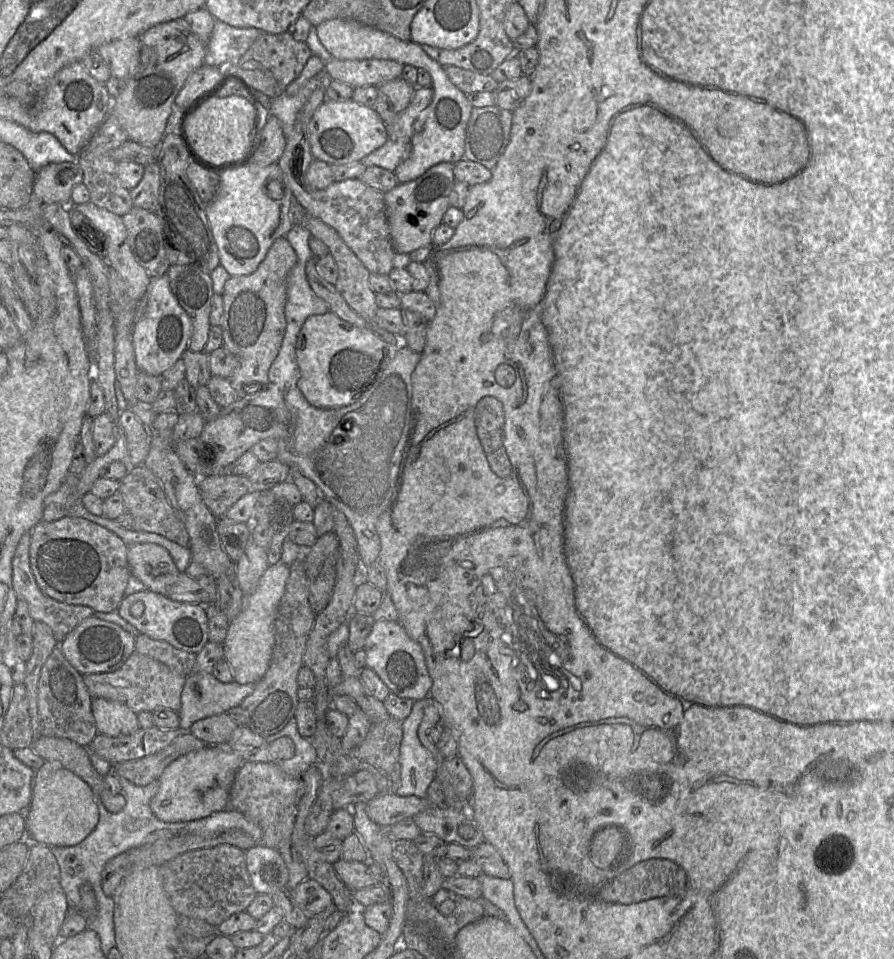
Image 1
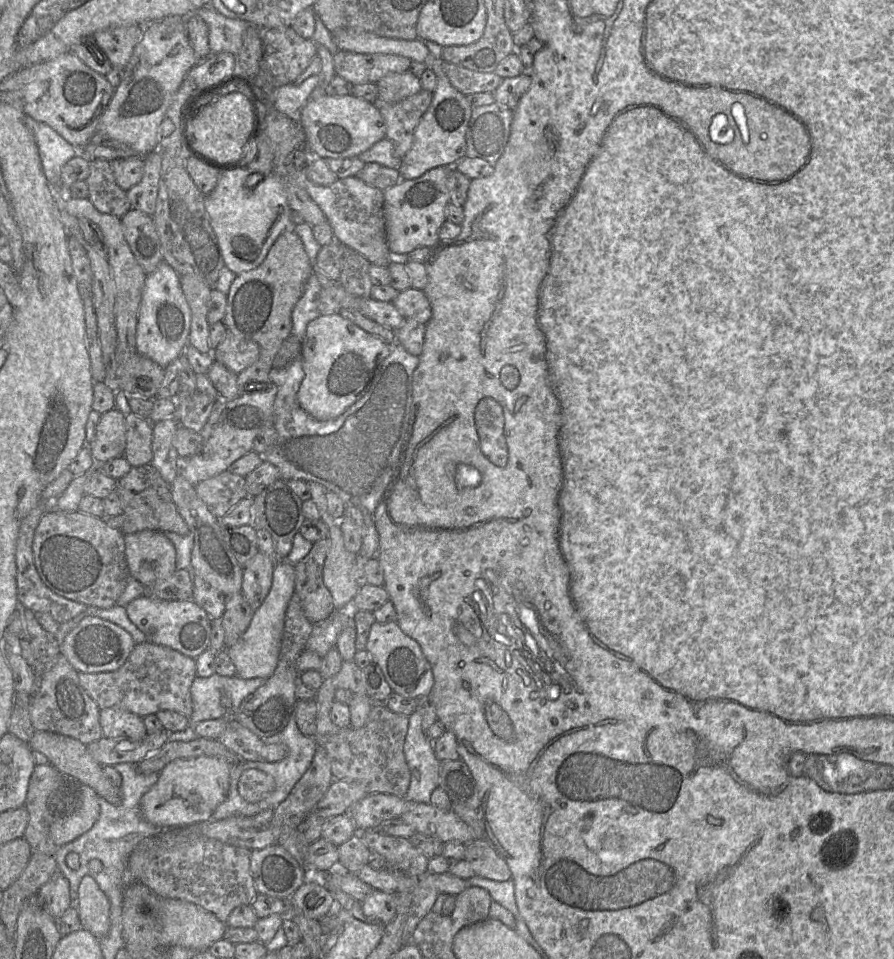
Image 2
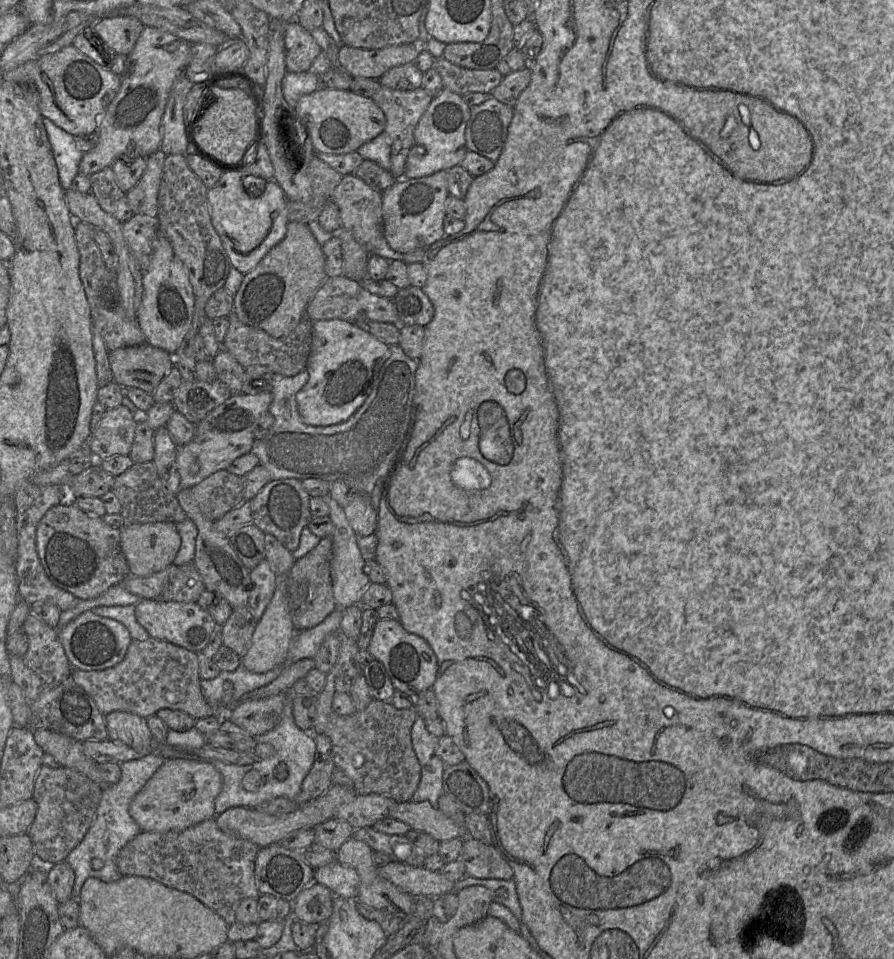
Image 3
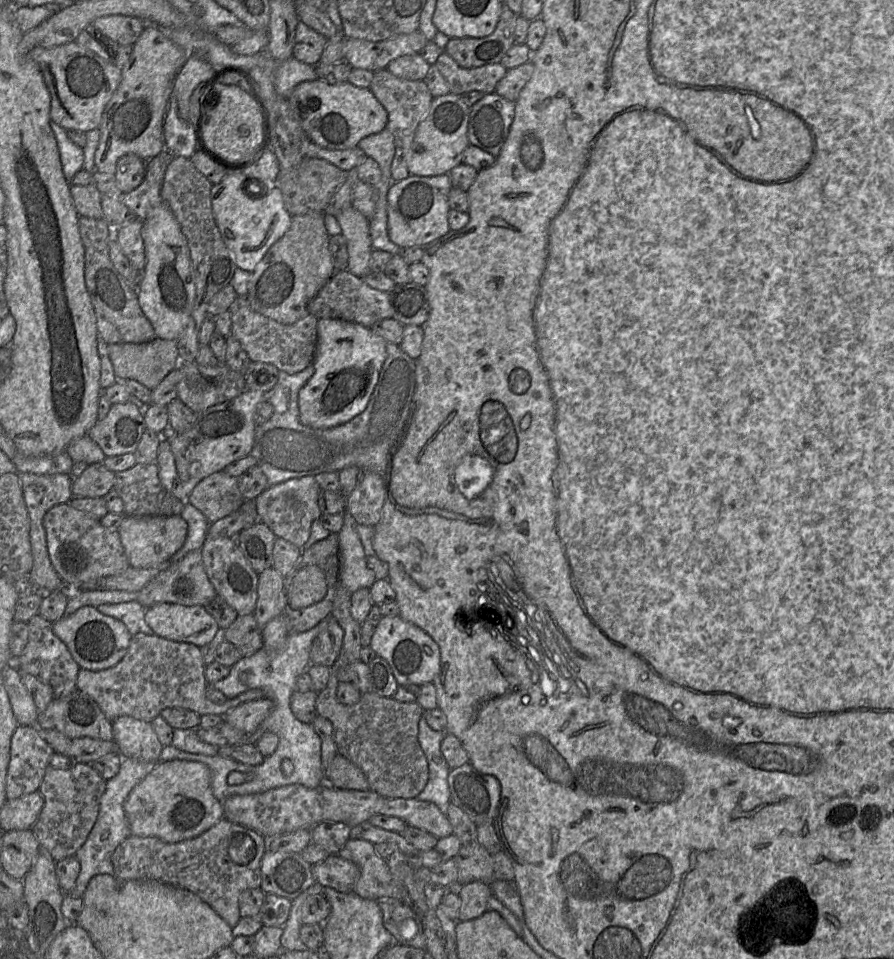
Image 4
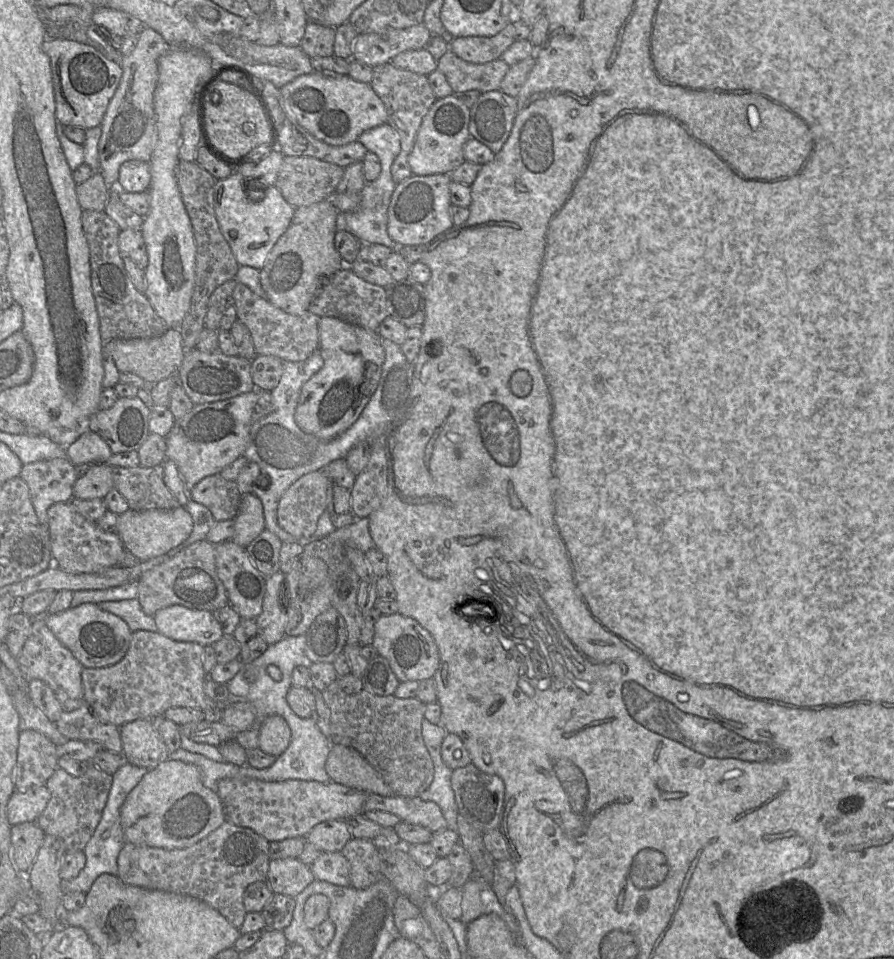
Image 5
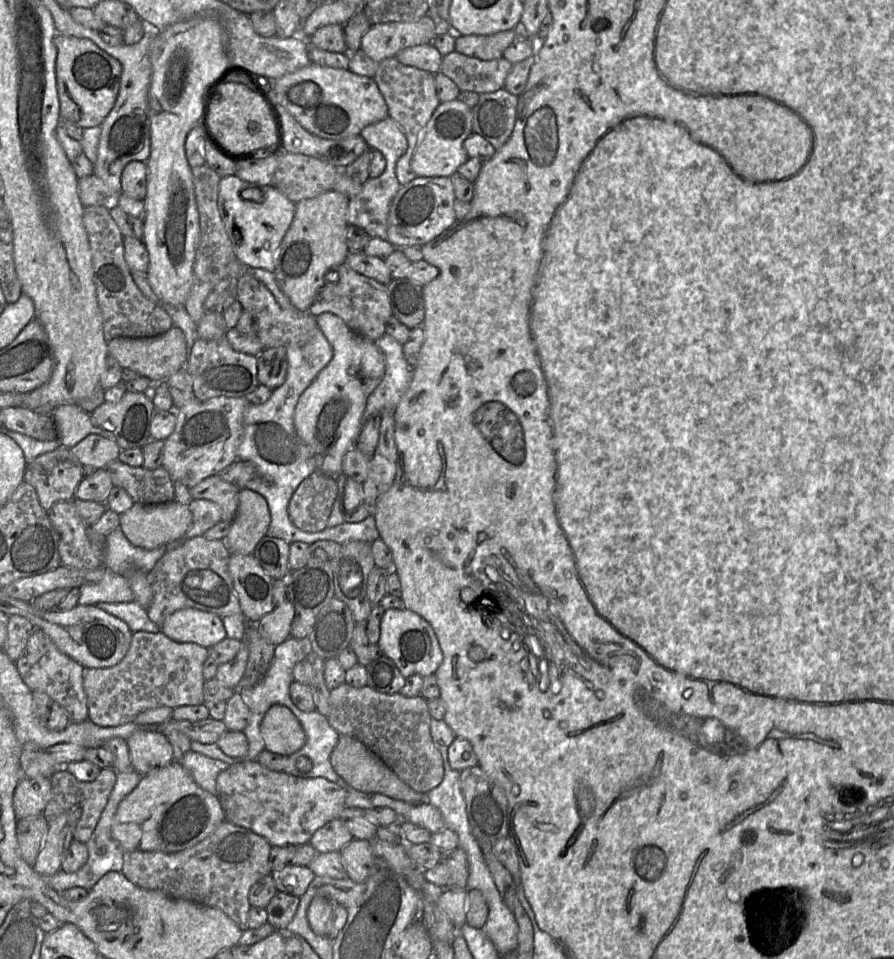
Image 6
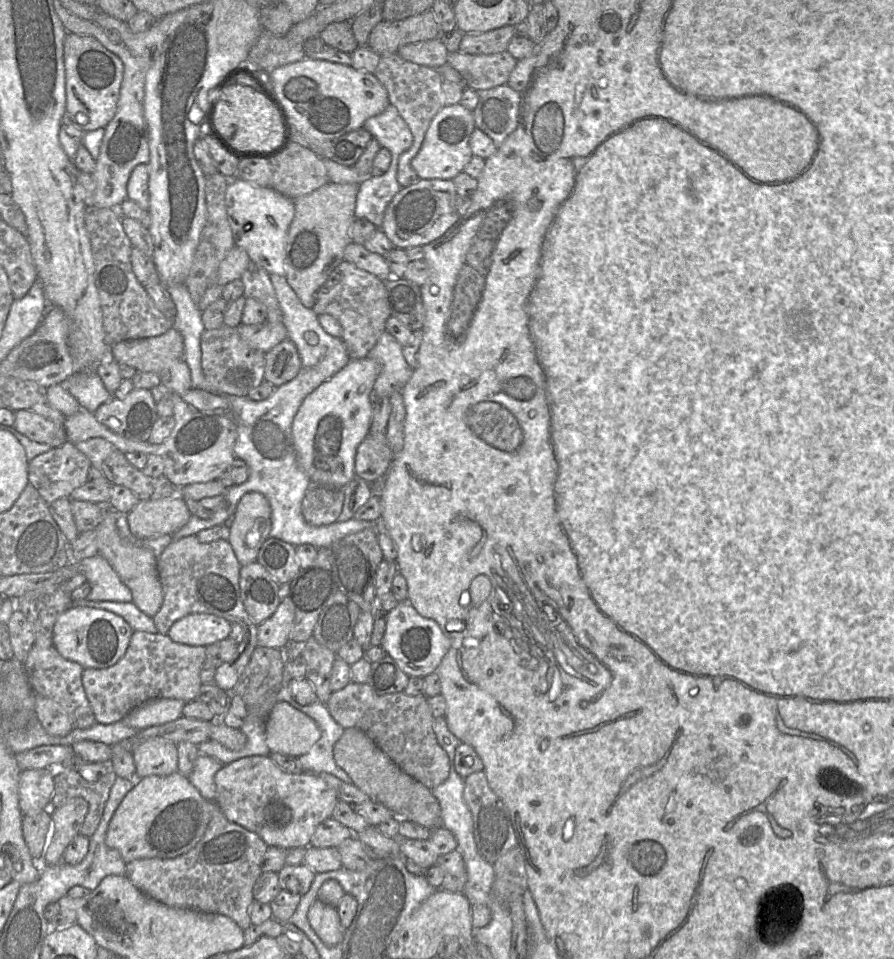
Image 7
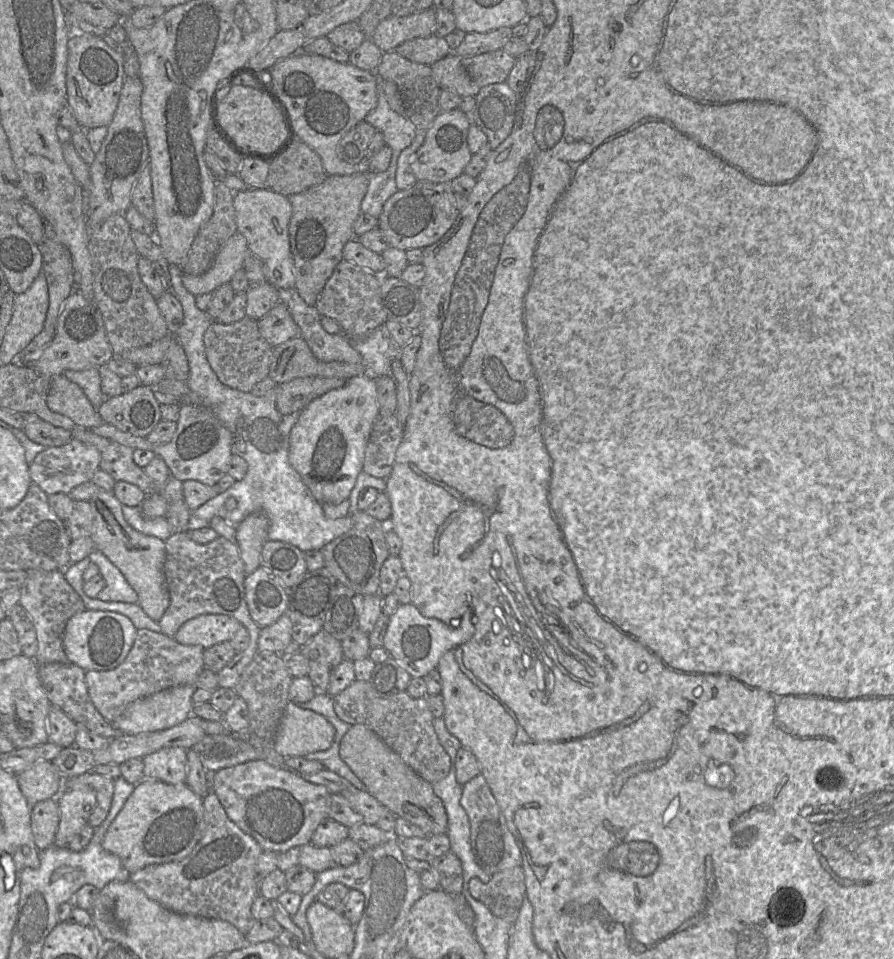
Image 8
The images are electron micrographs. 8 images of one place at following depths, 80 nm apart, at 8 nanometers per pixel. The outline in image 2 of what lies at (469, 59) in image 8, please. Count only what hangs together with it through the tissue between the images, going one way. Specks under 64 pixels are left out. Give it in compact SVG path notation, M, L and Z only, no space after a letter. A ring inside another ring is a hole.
M440 61L440 68L451 85L463 95L482 92L493 93L503 79L495 72L476 72L446 61Z

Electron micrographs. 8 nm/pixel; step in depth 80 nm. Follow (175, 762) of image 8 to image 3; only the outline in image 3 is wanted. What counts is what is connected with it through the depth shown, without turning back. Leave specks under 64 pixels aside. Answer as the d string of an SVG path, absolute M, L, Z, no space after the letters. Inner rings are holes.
M124 711L105 715L108 739L120 741L136 751L153 749L155 741L146 719Z

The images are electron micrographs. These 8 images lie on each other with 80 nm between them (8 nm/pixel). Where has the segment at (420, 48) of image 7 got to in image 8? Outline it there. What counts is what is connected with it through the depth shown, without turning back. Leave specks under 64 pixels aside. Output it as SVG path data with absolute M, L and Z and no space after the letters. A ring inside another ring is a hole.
M436 34L406 41L394 51L412 62L423 65L432 65L451 53L445 37Z

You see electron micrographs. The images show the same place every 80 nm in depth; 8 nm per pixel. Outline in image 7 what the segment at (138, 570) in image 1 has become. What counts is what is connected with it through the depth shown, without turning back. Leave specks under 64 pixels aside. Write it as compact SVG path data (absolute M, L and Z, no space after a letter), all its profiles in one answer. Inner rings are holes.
M178 493L168 498L138 502L127 513L127 521L134 536L149 539L172 535L189 521L191 515Z

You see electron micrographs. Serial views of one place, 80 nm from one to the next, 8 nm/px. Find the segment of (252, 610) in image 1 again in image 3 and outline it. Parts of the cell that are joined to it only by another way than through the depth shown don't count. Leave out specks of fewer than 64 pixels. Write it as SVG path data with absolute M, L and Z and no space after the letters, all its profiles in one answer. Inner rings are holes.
M277 576L276 589L261 619L257 622L248 652L241 658L241 665L254 673L266 673L284 663L292 639L297 633L287 595L287 576Z

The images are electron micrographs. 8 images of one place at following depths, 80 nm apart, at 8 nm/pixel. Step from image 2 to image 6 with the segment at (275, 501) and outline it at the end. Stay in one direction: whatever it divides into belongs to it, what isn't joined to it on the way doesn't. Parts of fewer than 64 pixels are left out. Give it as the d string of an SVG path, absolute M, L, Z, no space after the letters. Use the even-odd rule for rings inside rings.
M320 470L306 477L289 501L288 514L293 524L310 533L324 530L338 496L337 484L337 477Z

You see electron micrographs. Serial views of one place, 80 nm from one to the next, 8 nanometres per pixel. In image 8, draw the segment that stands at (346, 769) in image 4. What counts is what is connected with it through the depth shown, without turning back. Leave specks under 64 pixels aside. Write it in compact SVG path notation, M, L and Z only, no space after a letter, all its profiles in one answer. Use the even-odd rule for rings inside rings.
M363 724L352 725L340 742L339 754L362 782L365 791L394 815L419 826L427 833L447 834L448 817L433 785L411 769L374 731Z

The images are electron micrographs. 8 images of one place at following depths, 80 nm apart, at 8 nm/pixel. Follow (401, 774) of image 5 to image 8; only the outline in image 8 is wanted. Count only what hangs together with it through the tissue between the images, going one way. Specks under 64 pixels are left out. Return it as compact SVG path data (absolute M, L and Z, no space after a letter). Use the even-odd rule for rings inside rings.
M354 680L347 688L333 697L334 710L344 722L363 724L374 731L384 743L396 752L419 776L430 784L450 773L452 762L434 728L434 715L427 697L413 698L407 691L389 697L380 697L369 681Z

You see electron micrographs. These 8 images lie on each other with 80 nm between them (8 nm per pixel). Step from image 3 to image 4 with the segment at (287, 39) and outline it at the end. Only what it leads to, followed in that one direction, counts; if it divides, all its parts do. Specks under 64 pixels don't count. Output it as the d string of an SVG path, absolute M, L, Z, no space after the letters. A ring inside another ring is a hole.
M299 21L295 31L295 44L292 57L305 64L315 66L328 39Z

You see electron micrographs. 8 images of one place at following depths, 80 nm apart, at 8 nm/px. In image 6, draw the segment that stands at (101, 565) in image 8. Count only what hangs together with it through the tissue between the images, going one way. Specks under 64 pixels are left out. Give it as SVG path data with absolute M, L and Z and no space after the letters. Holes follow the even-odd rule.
M106 569L103 579L98 583L79 587L80 605L104 603L124 603L134 601L134 594L128 578Z

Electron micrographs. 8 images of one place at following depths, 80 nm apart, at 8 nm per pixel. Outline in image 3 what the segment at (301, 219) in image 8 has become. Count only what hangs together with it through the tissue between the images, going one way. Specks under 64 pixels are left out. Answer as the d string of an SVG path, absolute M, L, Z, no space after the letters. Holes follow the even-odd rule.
M289 222L284 238L250 272L234 295L233 312L244 325L261 329L272 337L289 334L306 317L306 309L323 285L325 257L308 224Z

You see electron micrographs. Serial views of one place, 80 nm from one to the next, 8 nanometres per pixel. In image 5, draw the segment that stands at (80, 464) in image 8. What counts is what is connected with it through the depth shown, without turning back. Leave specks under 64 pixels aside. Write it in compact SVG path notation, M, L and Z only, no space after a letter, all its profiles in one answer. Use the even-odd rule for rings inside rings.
M55 458L23 465L19 477L29 488L39 522L47 527L47 511L55 503L68 503L78 479L75 466L67 458Z

